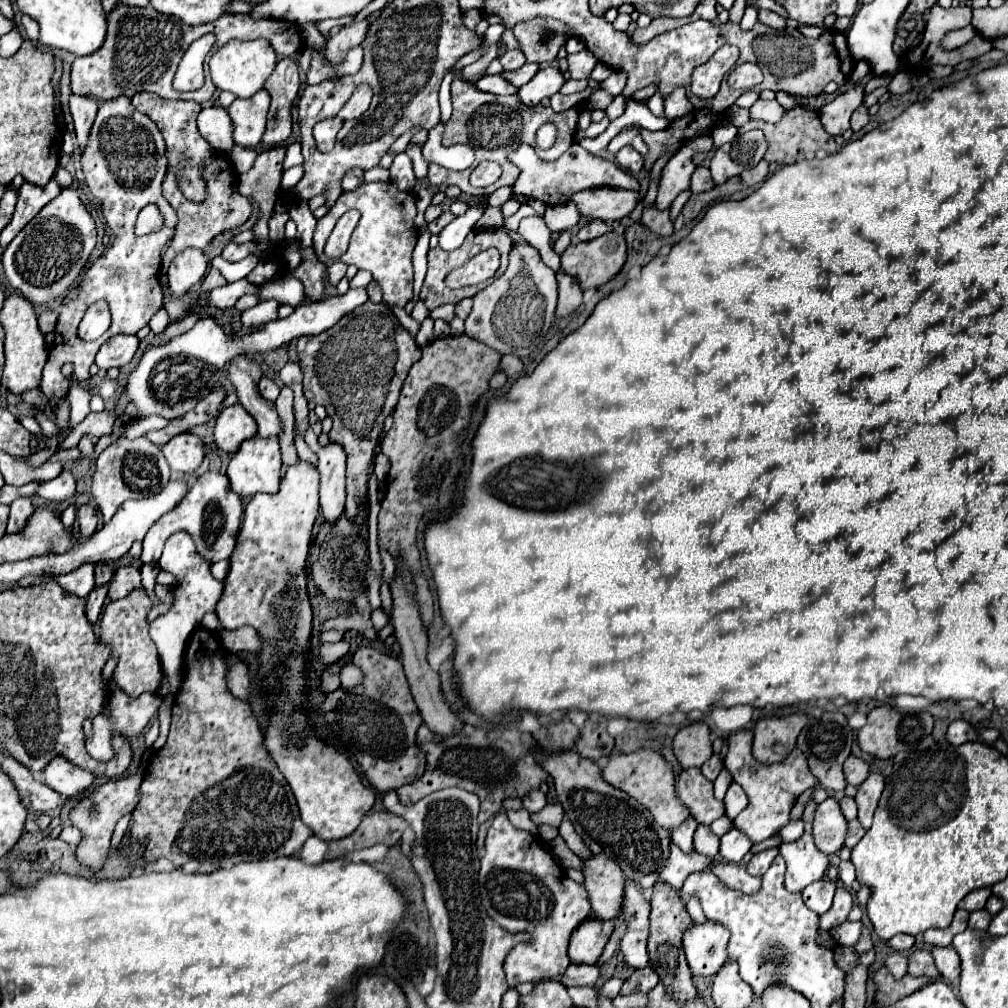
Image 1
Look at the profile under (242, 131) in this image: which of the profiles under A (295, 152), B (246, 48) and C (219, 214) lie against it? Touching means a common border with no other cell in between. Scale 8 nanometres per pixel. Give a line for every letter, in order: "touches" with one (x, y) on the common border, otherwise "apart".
A: apart
B: touches (251, 95)
C: apart

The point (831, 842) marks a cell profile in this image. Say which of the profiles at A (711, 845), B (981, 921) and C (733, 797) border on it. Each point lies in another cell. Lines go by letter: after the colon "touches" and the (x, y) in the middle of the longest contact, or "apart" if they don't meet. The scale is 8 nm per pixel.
A: apart
B: apart
C: apart

